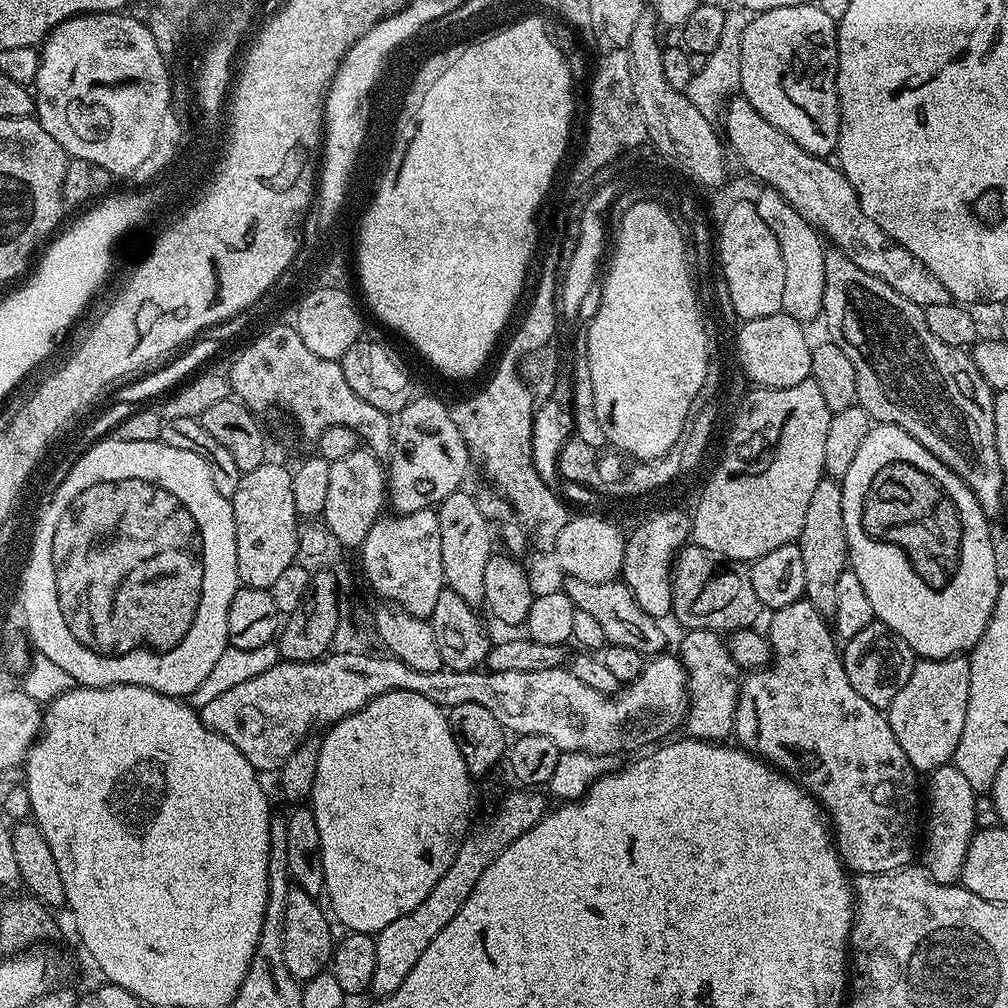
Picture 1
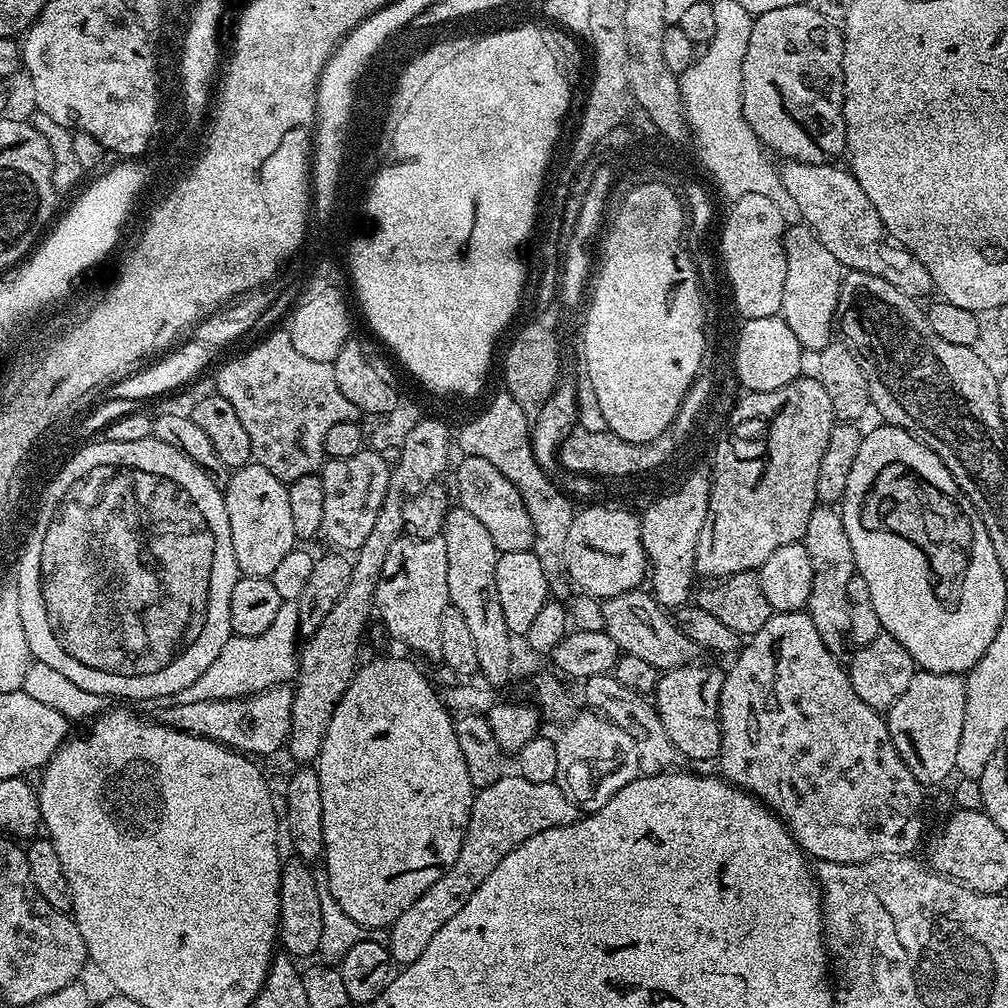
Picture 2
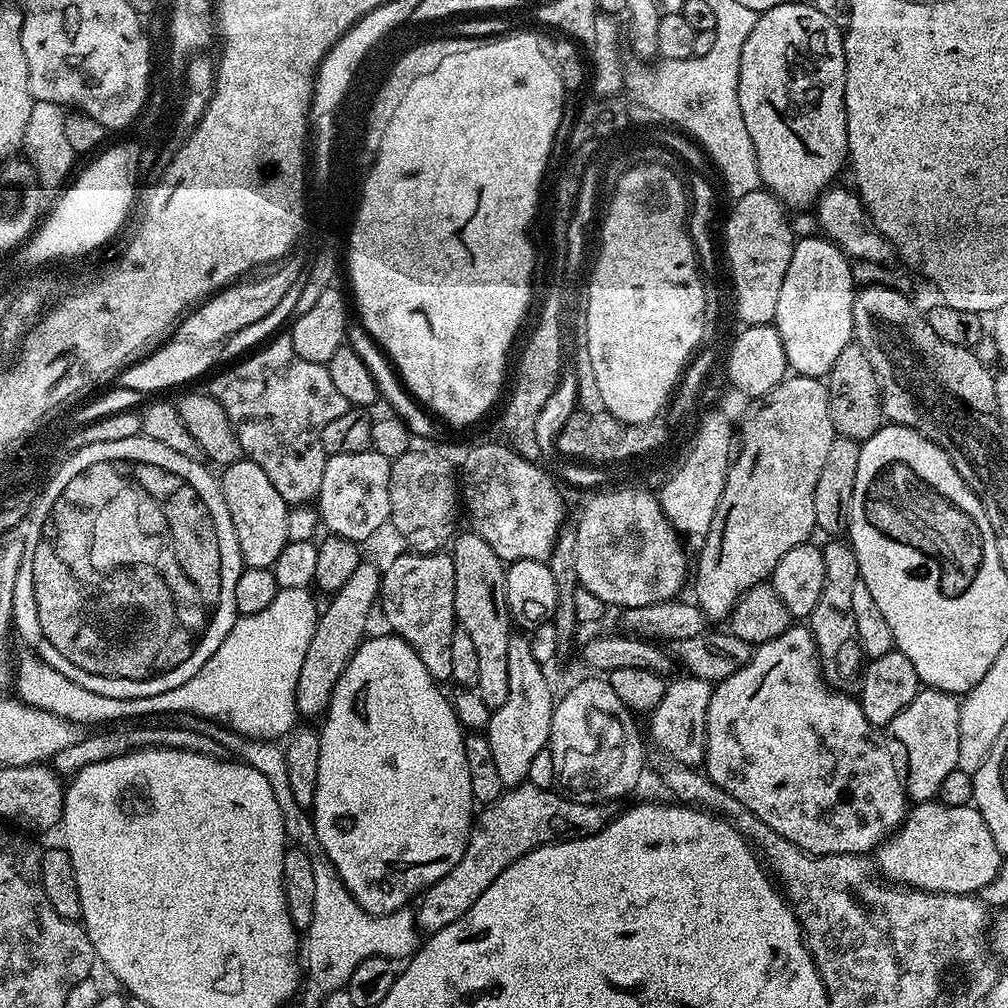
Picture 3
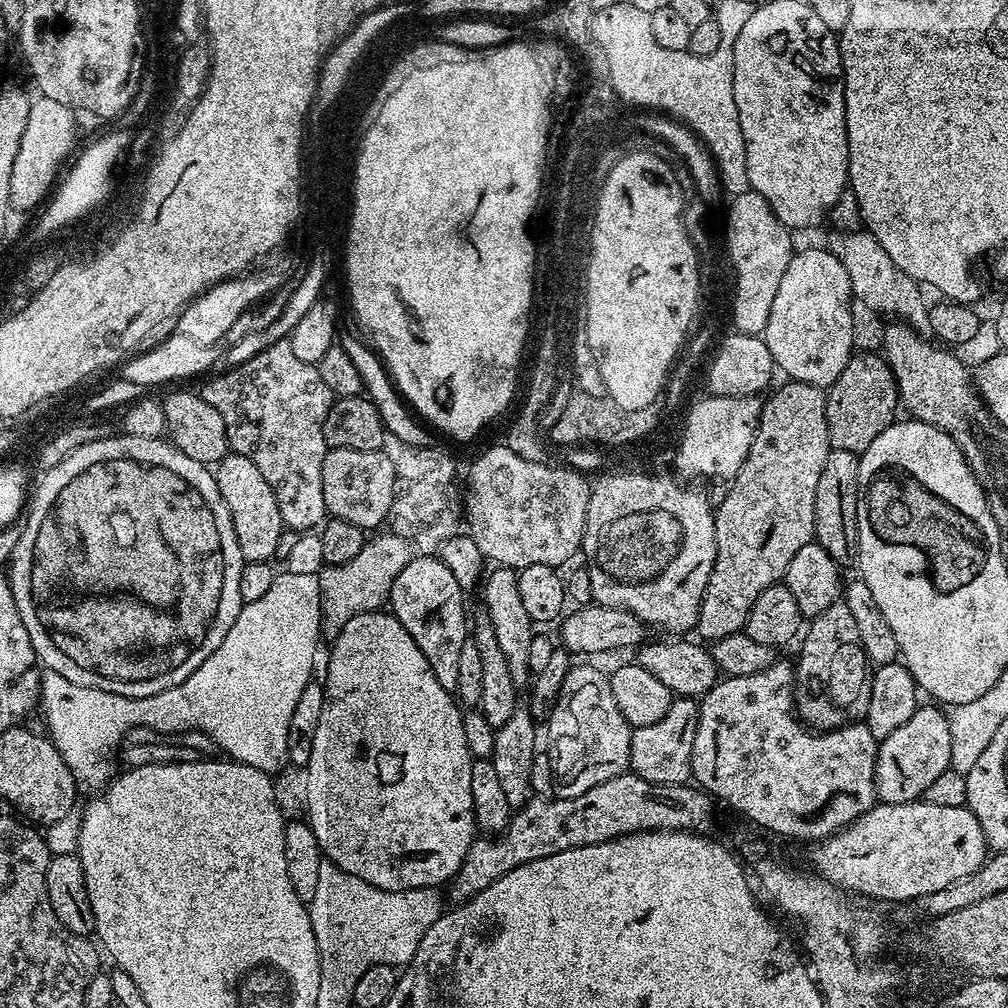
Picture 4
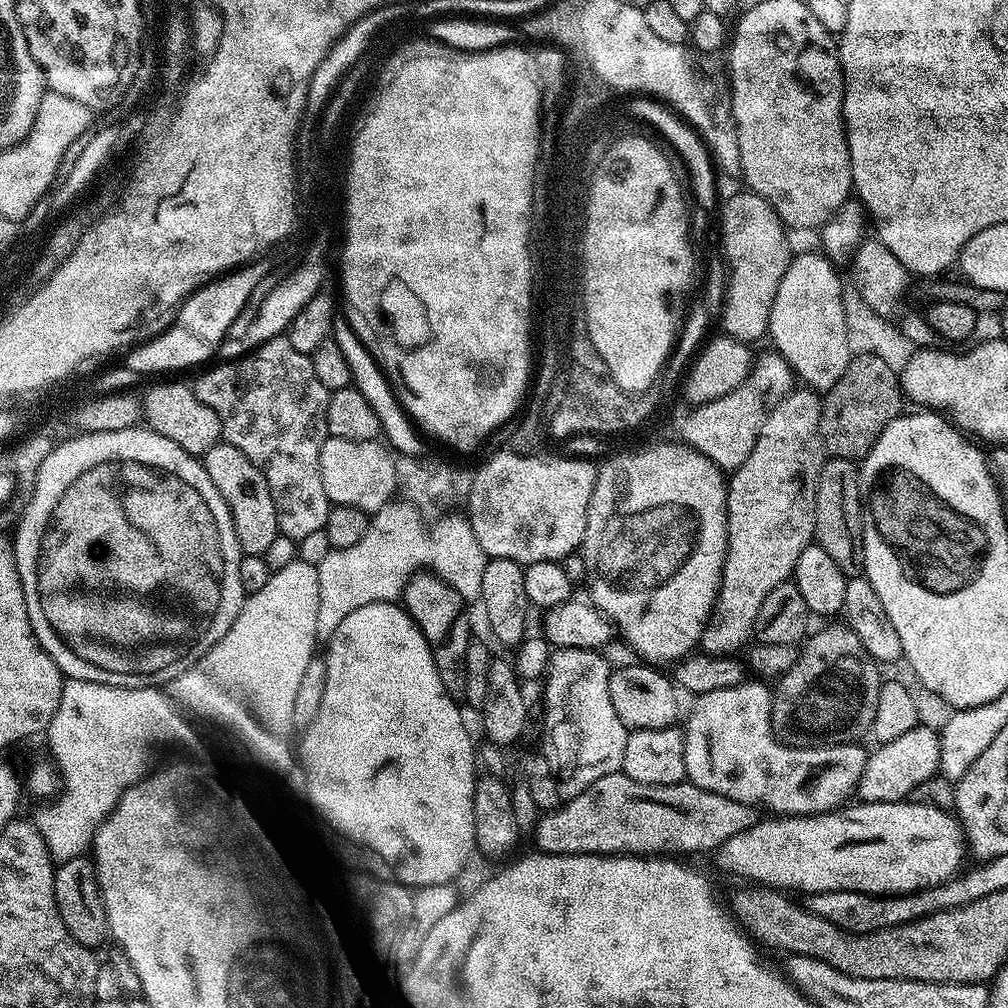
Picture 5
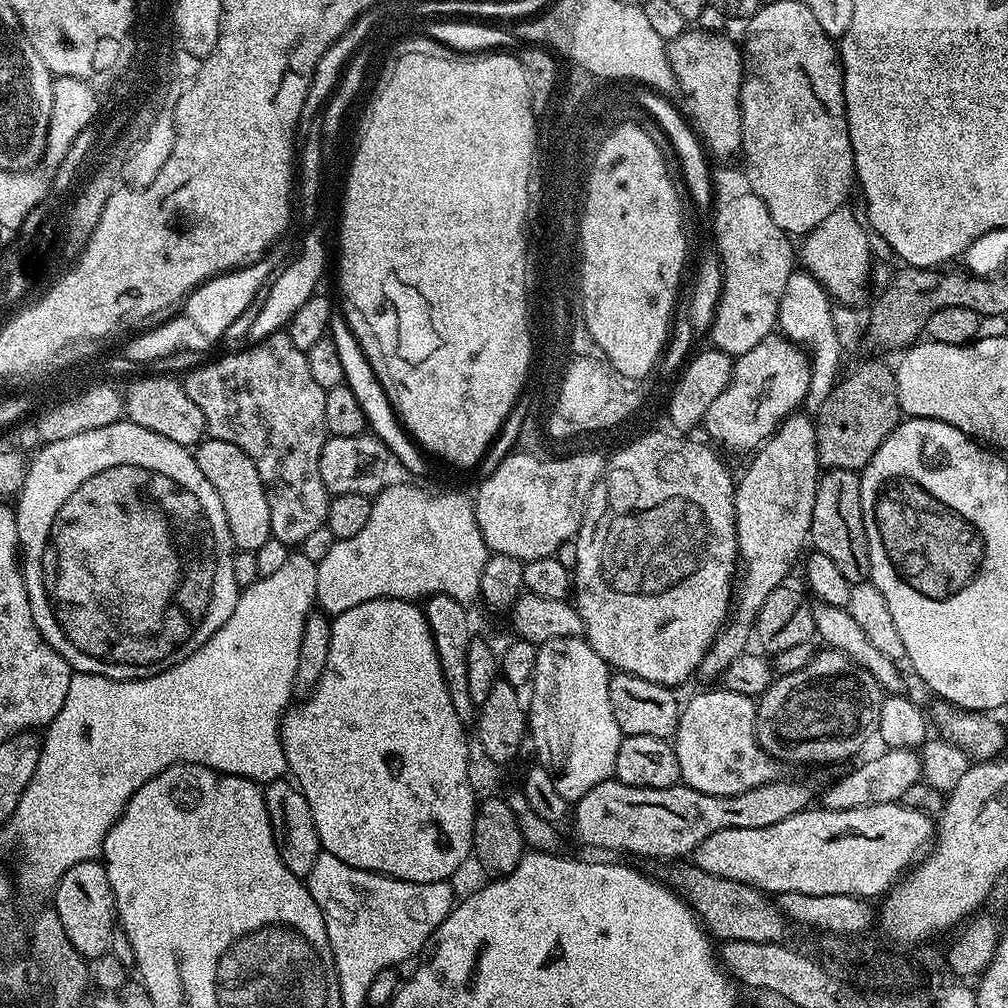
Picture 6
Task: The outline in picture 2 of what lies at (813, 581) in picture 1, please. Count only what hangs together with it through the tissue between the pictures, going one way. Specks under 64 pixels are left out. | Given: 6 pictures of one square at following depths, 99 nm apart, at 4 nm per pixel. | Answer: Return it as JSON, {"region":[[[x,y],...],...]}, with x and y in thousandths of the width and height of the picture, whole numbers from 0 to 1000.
{"region":[[[811,502],[804,510],[804,518],[800,518],[800,530],[796,539],[808,562],[808,581],[804,581],[801,609],[812,624],[815,637],[819,637],[819,645],[823,645],[831,653],[840,652],[845,630],[839,581],[843,581],[843,573],[850,570],[850,565],[836,511],[828,503]]]}

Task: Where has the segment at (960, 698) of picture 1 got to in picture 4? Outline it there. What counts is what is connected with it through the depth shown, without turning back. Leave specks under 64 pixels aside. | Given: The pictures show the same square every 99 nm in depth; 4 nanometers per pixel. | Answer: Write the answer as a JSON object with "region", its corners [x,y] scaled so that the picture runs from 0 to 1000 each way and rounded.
{"region":[[[910,701],[909,707],[903,712],[903,716],[898,716],[887,724],[879,733],[872,735],[869,748],[869,788],[874,798],[904,798],[912,795],[916,791],[919,780],[927,777],[927,772],[931,768],[942,761],[942,720],[940,711],[932,701],[917,702]]]}

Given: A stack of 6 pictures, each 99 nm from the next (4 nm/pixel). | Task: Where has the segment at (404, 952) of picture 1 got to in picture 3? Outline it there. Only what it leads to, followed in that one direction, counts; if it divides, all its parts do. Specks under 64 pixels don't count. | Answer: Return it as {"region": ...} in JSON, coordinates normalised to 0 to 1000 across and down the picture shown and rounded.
{"region":[[[523,776],[505,781],[490,797],[475,803],[462,843],[458,851],[454,851],[454,859],[421,882],[411,901],[414,922],[428,927],[438,923],[438,919],[446,919],[446,915],[454,915],[454,911],[458,911],[470,895],[474,895],[482,879],[486,879],[486,875],[490,875],[502,859],[526,843],[540,837],[553,837],[561,831],[588,829],[602,819],[605,813],[605,806],[599,802],[602,801],[598,797],[578,798],[561,792],[555,785],[535,782]]]}

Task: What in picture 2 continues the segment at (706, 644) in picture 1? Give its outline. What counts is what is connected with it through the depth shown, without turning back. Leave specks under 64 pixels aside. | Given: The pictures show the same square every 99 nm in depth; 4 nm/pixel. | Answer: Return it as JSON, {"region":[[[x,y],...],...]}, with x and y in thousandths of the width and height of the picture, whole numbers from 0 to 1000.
{"region":[[[688,657],[676,663],[666,663],[658,668],[651,678],[649,697],[651,707],[657,712],[657,720],[661,720],[661,728],[665,728],[665,736],[673,740],[680,752],[686,754],[709,755],[714,748],[714,689],[718,680],[719,664],[710,659],[694,659]]]}

